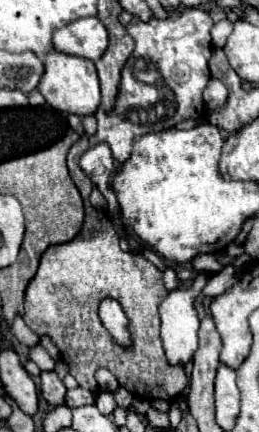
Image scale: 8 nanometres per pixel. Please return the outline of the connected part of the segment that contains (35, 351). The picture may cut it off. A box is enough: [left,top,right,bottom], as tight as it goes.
[30,345,54,371]

